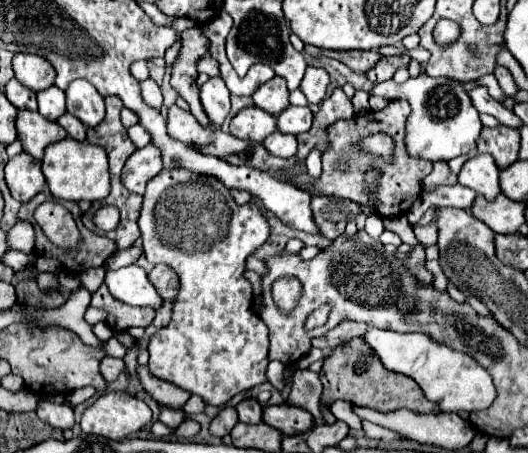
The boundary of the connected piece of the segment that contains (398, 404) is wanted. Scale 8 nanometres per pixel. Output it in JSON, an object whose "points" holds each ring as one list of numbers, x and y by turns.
{"points":[[361,337,351,339,347,345,341,345,325,359,323,369,321,369,321,383,323,383,321,403,325,407,323,417,327,423,335,421,333,415,327,411,327,407,337,399,349,401,359,407,371,407,383,413,389,413,395,409,411,409,415,413,439,413,439,407,423,395,421,387,413,379,381,367,377,355,365,345]]}

